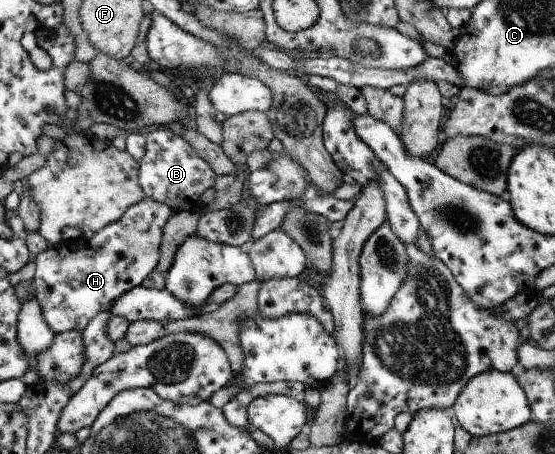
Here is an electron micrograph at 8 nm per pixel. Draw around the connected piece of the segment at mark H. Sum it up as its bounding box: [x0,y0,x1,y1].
[32,197,173,334]

